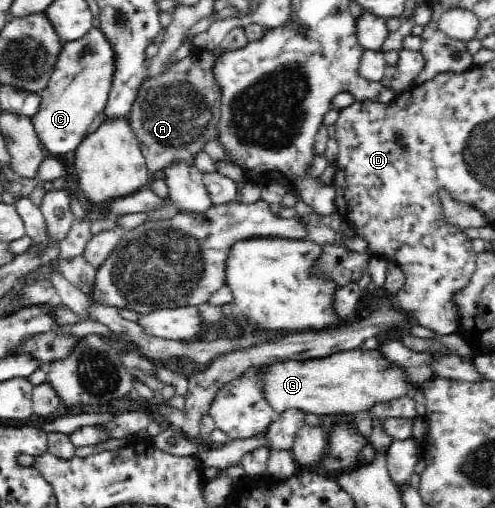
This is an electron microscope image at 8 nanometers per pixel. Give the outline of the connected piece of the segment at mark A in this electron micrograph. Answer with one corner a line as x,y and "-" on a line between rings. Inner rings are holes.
234,27
214,50
193,51
181,61
168,67
168,71
147,76
142,81
136,101
133,103
128,124
144,154
149,173
168,168
170,164
194,165
196,153
204,149
206,143
220,136
221,82
217,81
214,69
218,59
226,52
245,48
248,39
244,27

